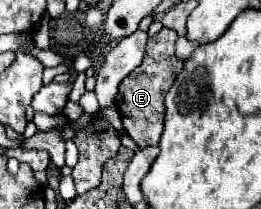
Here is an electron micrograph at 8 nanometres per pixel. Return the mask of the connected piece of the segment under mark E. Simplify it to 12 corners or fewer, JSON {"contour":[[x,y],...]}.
{"contour":[[176,32],[148,38],[116,108],[138,146],[156,146],[164,96],[184,66]]}

